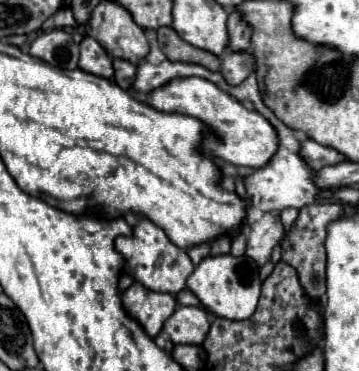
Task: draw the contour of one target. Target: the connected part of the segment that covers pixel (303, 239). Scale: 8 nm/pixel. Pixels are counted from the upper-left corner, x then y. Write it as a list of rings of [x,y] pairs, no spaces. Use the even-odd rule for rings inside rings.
[[[310,204],[308,208],[300,210],[298,220],[294,222],[292,230],[286,234],[282,242],[282,260],[292,264],[298,270],[300,284],[304,284],[304,290],[310,296],[316,296],[316,300],[322,300],[326,292],[326,226],[342,216],[342,208],[336,204]]]

